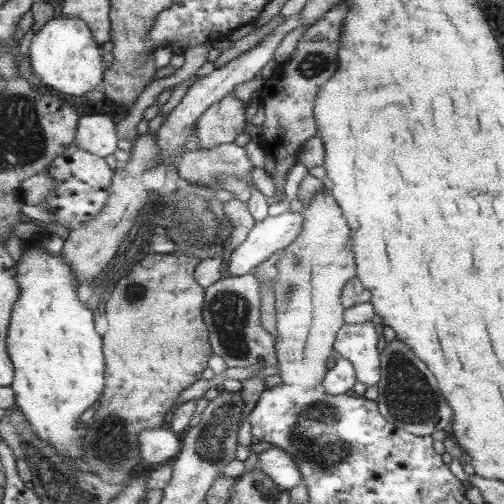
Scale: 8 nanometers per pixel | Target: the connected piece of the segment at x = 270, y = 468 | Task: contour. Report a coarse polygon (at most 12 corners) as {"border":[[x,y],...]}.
{"border":[[281,448],[263,450],[257,459],[261,473],[281,489],[302,482]]}

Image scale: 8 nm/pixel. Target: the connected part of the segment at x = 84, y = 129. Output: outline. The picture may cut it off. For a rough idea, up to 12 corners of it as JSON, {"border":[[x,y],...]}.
{"border":[[85,112],[75,142],[107,158],[119,150],[118,123]]}

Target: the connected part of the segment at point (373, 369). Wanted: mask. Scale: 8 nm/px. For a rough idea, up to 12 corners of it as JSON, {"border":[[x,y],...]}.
{"border":[[377,321],[344,324],[332,348],[356,380],[380,379]]}

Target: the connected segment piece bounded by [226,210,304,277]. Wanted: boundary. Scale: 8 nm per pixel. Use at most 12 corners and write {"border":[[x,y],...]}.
{"border":[[301,213],[254,222],[229,256],[227,274],[248,275],[300,235]]}

